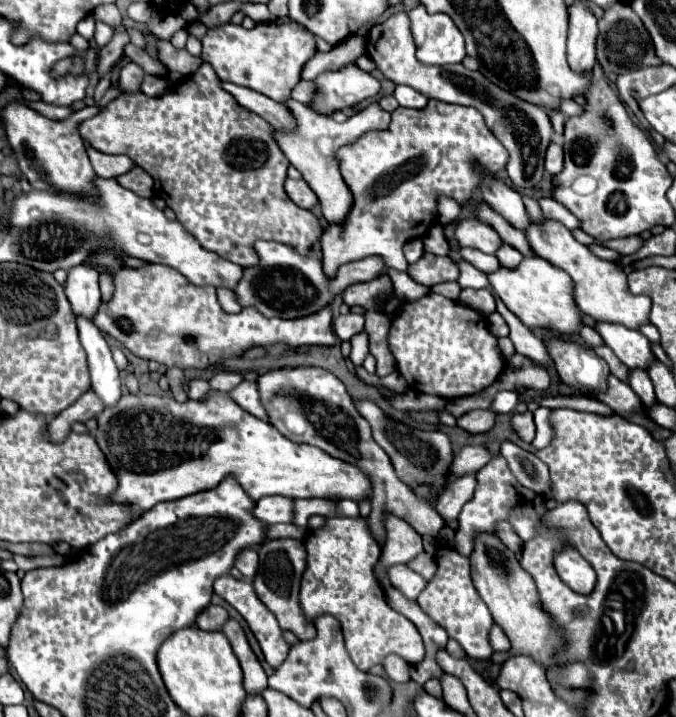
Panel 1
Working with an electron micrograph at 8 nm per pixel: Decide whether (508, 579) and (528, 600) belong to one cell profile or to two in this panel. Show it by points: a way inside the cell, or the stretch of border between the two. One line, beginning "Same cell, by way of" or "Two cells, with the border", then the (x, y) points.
Same cell, by way of (516, 594)

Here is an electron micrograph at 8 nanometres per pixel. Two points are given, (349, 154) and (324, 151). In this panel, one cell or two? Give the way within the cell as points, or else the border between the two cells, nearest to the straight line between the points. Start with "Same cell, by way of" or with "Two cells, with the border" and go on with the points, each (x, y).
Two cells, with the border (350, 209), (352, 206), (351, 193), (341, 178), (338, 162), (335, 162), (335, 154), (341, 146), (355, 143), (364, 133), (388, 129), (391, 119)

